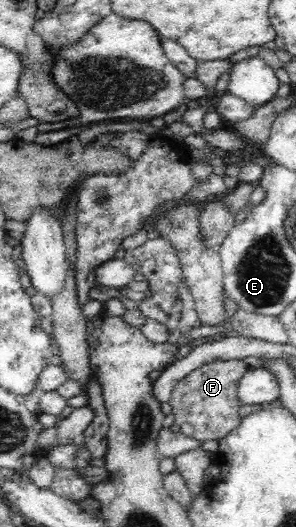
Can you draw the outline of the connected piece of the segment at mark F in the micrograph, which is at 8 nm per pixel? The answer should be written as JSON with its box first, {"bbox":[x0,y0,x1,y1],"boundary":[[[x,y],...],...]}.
{"bbox":[169,360,251,442],"boundary":[[[215,360],[209,364],[197,367],[180,380],[172,390],[169,404],[172,406],[174,422],[179,424],[180,432],[204,442],[205,440],[219,440],[228,436],[241,422],[238,410],[241,405],[237,398],[238,380],[241,380],[246,369],[251,368],[243,360]]]}

